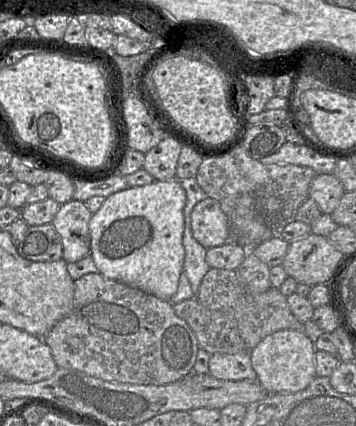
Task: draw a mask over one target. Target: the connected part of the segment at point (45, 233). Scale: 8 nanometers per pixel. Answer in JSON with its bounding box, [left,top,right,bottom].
[17,223,63,261]

